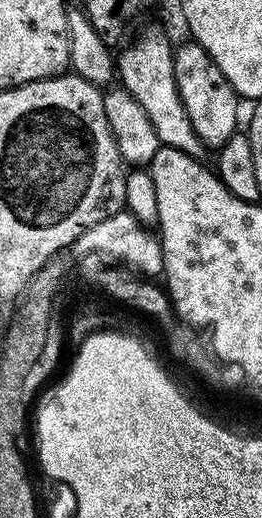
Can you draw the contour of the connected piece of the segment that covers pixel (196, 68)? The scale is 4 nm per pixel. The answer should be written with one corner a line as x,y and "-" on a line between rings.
188,43
173,54
173,67
177,80
177,93
181,97
181,103
185,107
185,114
191,123
197,138
202,145
216,151
221,148
231,135
238,132
237,104
239,98
229,85
229,81
219,71
219,67
211,58
209,52
200,43

